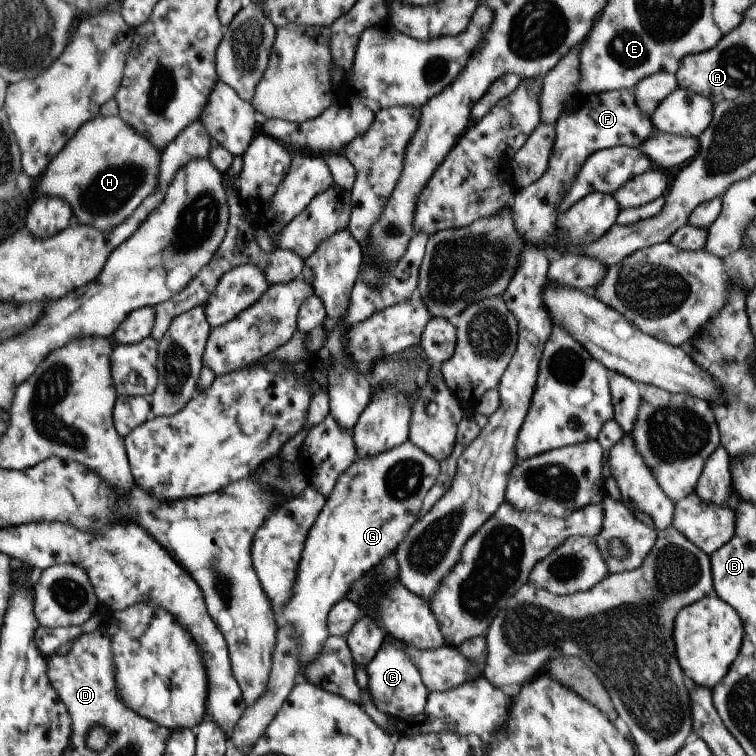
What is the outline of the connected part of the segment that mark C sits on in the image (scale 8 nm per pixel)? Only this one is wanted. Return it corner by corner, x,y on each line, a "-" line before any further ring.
385,633
381,648
366,665
365,672
368,678
366,690
373,706
379,712
384,712
389,717
403,719
423,712
428,695
427,688
421,682
419,670
413,666
413,662
407,658
407,654
397,646
397,642
390,635

